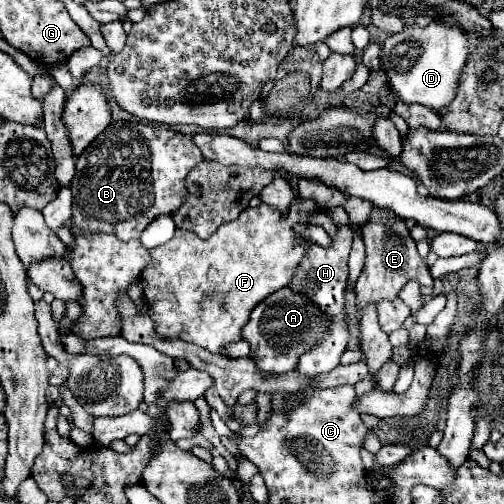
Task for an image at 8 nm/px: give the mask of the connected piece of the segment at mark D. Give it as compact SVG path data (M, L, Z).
M433 21L427 27L411 25L397 35L389 35L381 49L381 63L393 91L401 95L405 103L421 103L439 111L453 101L467 55L465 31L457 25Z

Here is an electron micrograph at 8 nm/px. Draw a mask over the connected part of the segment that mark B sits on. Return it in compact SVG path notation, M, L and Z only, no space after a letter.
M139 119L113 121L89 147L77 157L77 173L71 181L73 191L73 225L71 233L115 233L123 241L139 239L141 231L159 215L173 215L185 195L185 175L201 163L201 151L193 145L191 137L171 129L151 127Z

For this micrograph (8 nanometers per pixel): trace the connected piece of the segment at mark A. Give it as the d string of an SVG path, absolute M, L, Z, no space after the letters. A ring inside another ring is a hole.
M285 287L269 295L269 299L263 299L253 309L253 315L243 327L241 337L251 345L249 359L253 359L261 371L269 375L281 375L293 371L299 363L299 357L321 343L321 335L325 335L325 331L329 331L329 319L325 319L325 315L321 315L321 311L317 311L317 307L313 307L305 295L297 295Z

